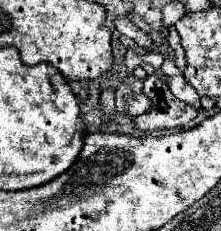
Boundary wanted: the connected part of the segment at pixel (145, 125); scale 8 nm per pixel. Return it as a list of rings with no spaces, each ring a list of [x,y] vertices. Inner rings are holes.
[[[145,63],[141,66],[148,73],[144,79],[144,95],[154,103],[144,115],[132,119],[134,127],[140,131],[172,131],[190,123],[198,111],[176,99],[166,83],[154,73],[153,67]]]

